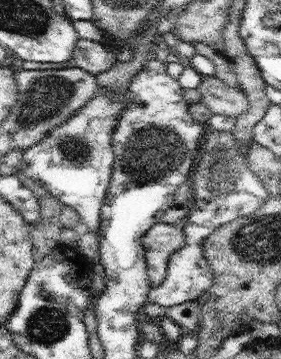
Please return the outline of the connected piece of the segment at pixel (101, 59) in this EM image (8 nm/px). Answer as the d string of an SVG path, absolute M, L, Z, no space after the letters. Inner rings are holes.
M79 39L74 46L74 63L76 67L93 73L98 77L102 72L112 69L116 63L116 53L107 44Z

